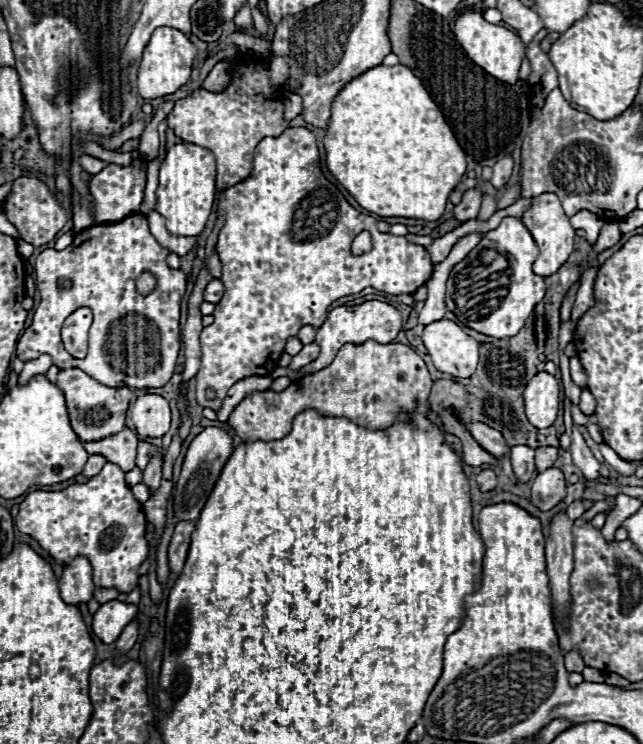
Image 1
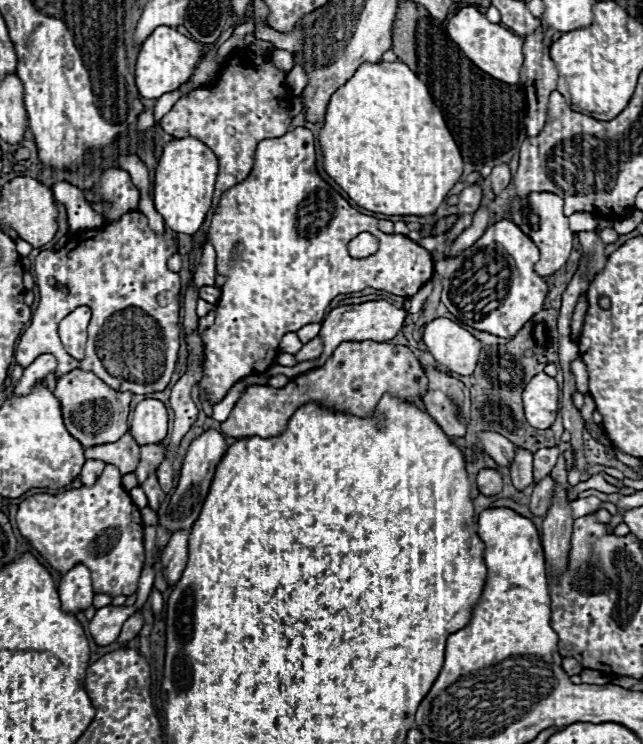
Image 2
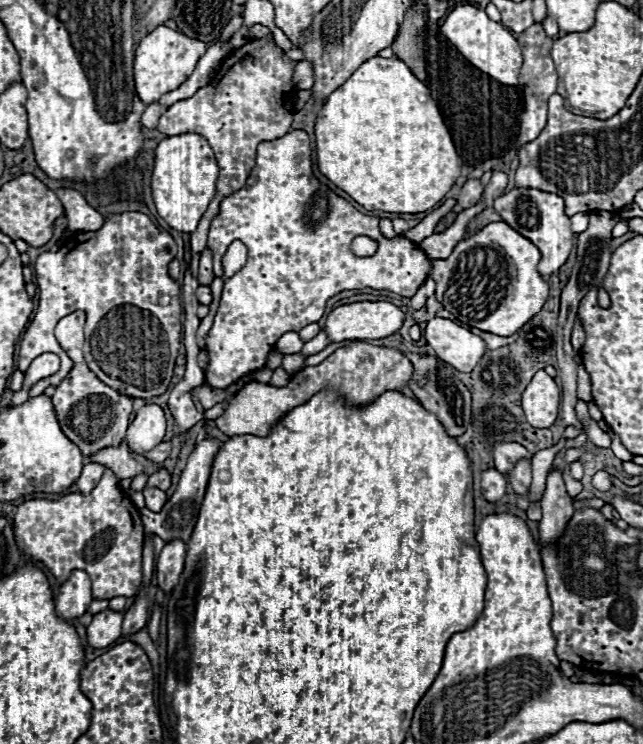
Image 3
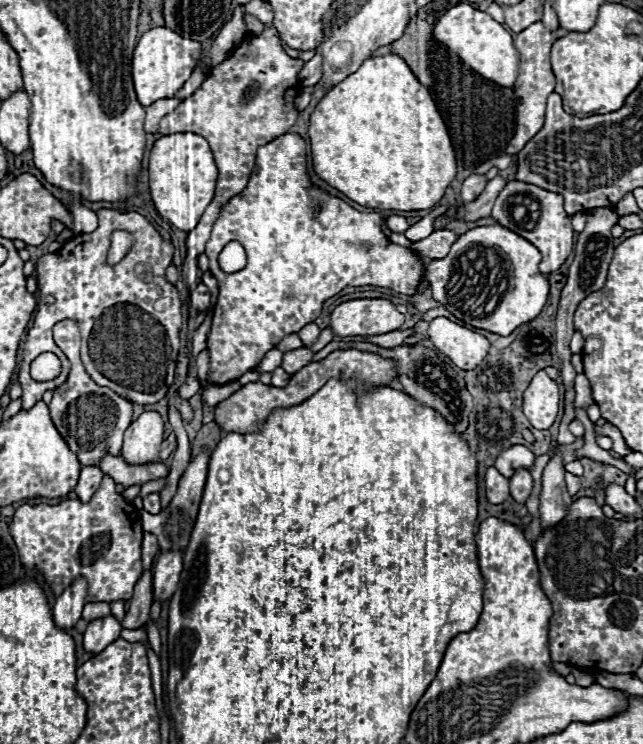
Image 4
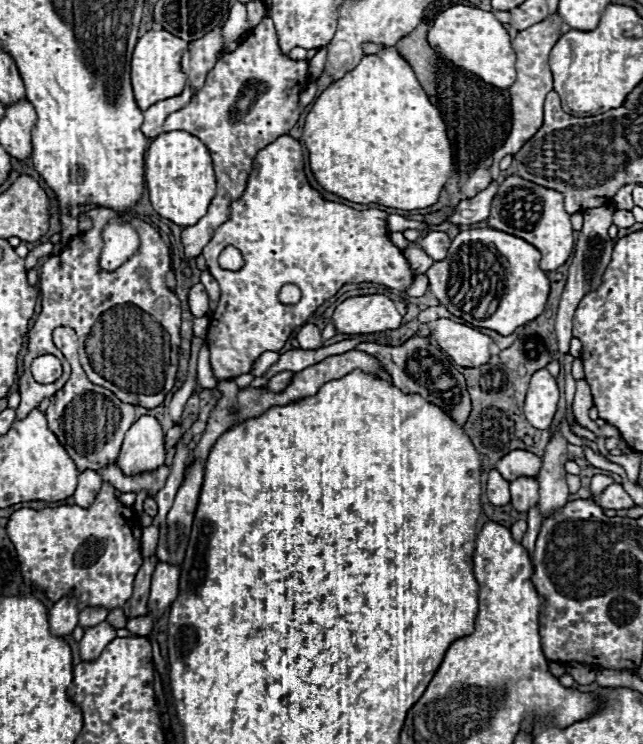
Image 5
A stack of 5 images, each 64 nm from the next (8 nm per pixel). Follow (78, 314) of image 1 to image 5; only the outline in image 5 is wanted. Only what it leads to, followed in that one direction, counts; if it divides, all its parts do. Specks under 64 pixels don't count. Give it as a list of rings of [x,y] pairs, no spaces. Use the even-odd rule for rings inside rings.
[[[66,326],[56,328],[54,344],[62,350],[62,354],[72,364],[72,376],[64,384],[64,388],[58,390],[50,398],[50,406],[44,412],[48,428],[54,432],[54,436],[64,446],[64,450],[70,454],[70,458],[74,460],[74,464],[80,472],[100,470],[108,464],[114,464],[118,458],[124,434],[136,422],[136,410],[134,410],[136,406],[118,400],[112,392],[108,392],[102,386],[92,384],[86,378],[84,370],[78,364],[78,340],[76,340],[76,332],[72,332],[72,328],[66,328]]]

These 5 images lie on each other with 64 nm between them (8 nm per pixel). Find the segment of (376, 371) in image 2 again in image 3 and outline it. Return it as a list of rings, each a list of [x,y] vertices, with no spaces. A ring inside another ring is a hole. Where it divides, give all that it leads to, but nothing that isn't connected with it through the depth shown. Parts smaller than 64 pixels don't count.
[[[352,342],[348,348],[338,348],[332,352],[324,362],[318,366],[306,366],[296,372],[288,386],[276,388],[260,382],[246,384],[224,408],[224,414],[218,416],[214,422],[226,436],[240,436],[240,434],[254,434],[266,436],[288,410],[308,402],[316,392],[332,386],[340,394],[344,394],[352,404],[370,404],[386,390],[402,390],[412,376],[410,360],[396,348],[386,346],[372,346],[366,342]]]

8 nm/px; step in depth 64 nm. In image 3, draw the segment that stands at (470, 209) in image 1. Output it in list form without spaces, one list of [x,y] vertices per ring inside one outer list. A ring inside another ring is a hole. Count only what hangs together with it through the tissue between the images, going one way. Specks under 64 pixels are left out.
[[[470,178],[470,180],[462,186],[462,190],[460,190],[458,204],[460,204],[462,208],[470,208],[470,206],[474,206],[474,204],[480,200],[482,190],[484,190],[482,182],[476,180],[476,178]]]

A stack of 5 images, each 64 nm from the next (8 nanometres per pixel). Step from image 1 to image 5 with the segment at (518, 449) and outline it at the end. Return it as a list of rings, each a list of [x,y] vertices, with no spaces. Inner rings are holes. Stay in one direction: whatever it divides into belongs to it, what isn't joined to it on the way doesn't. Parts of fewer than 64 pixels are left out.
[[[520,478],[510,482],[512,506],[516,512],[528,512],[538,504],[538,482],[534,478]]]

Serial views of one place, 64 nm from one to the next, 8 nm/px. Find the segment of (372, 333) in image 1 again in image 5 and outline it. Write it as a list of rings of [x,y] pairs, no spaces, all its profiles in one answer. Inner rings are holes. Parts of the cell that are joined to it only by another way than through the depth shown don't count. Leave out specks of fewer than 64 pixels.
[[[384,294],[346,298],[332,316],[340,334],[370,334],[400,328],[402,316],[396,304]]]

